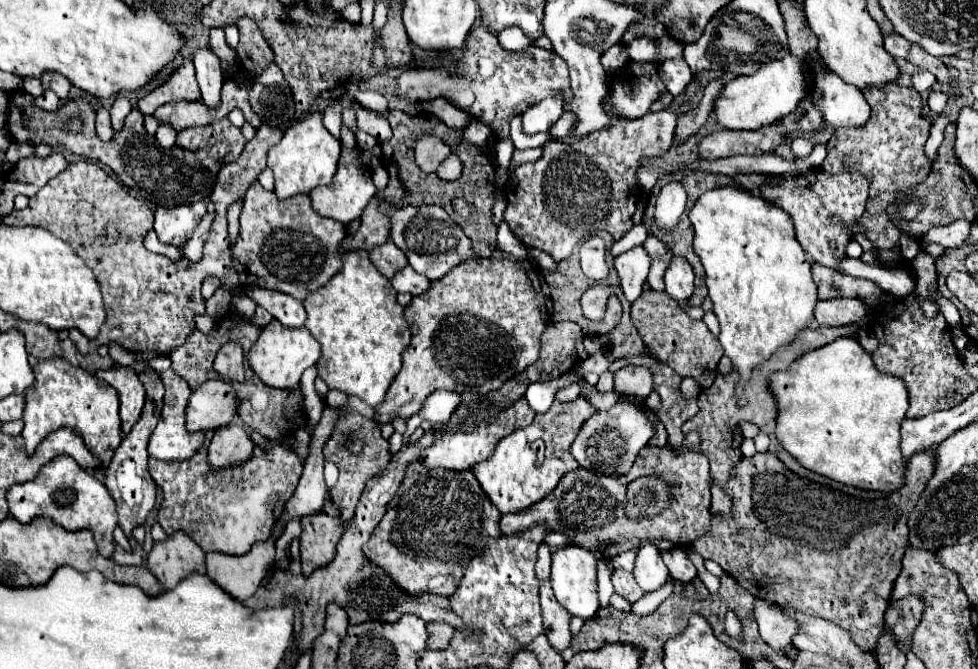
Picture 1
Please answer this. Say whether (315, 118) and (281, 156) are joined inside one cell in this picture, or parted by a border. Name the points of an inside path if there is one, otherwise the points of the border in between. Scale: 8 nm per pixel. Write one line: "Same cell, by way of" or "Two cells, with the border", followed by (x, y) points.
Same cell, by way of (312, 137)

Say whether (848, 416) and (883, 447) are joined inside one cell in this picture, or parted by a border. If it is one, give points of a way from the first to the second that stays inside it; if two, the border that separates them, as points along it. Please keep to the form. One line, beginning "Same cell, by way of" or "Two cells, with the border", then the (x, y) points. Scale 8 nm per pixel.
Same cell, by way of (858, 431)

